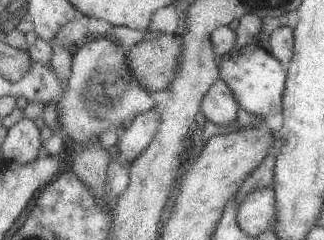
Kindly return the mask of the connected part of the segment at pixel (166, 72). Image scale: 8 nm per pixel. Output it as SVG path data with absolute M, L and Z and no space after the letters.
M146 33L138 45L126 51L128 75L150 95L164 91L174 77L180 53L178 35Z

